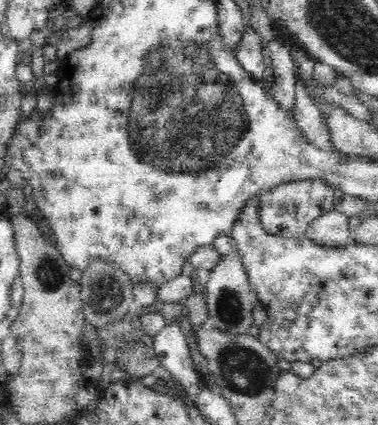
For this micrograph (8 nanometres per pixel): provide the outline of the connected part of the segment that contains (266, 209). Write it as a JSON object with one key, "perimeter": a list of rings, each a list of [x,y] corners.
{"perimeter":[[[298,180],[281,183],[272,191],[265,192],[265,196],[261,198],[261,224],[274,237],[303,239],[309,224],[327,211],[333,210],[337,204],[333,192],[325,181]]]}

